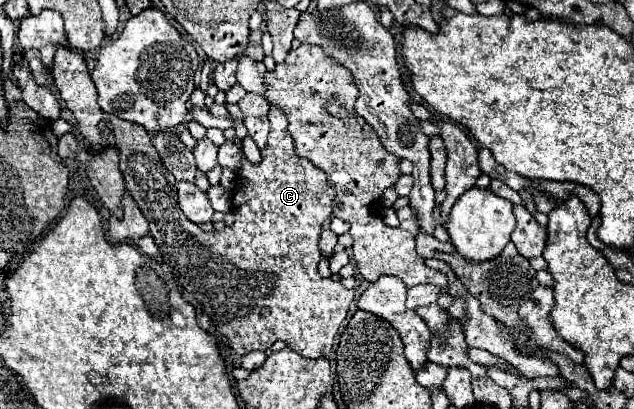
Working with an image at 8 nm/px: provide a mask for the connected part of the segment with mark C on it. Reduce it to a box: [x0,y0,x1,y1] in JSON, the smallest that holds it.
[111,107,355,359]

